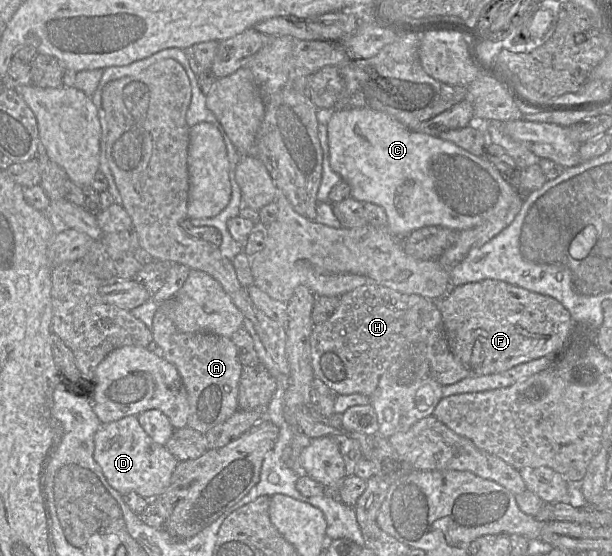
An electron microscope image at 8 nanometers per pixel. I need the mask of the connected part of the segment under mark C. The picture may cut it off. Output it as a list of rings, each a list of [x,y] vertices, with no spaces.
[[[366,108],[332,110],[328,113],[326,128],[331,169],[341,177],[342,181],[350,186],[351,198],[362,203],[373,203],[381,206],[385,210],[387,215],[386,227],[397,238],[404,238],[411,232],[427,226],[441,226],[455,231],[461,231],[480,225],[489,218],[493,218],[500,211],[506,210],[517,197],[521,196],[519,188],[507,183],[502,178],[501,173],[486,157],[473,155],[454,143],[440,139],[439,137],[411,130],[387,113]]]

